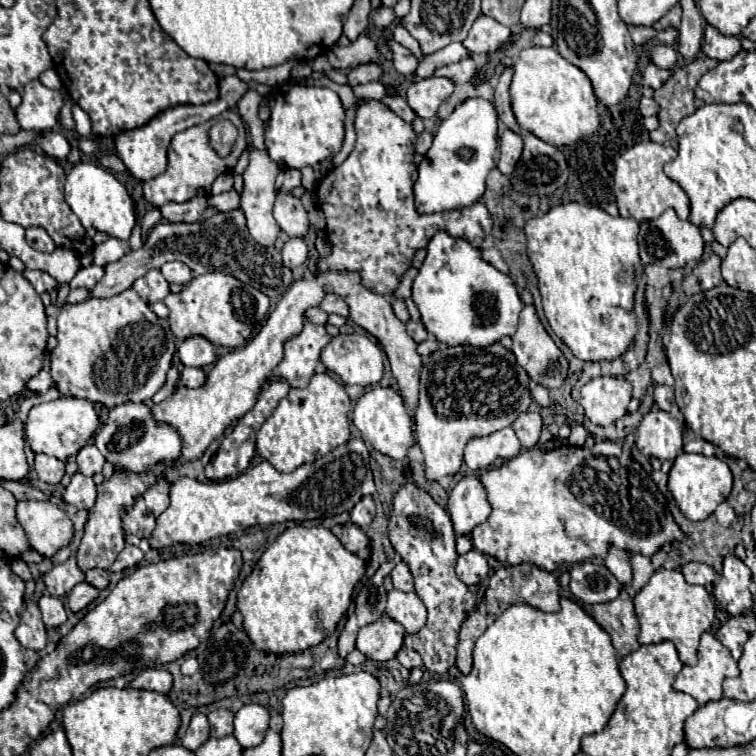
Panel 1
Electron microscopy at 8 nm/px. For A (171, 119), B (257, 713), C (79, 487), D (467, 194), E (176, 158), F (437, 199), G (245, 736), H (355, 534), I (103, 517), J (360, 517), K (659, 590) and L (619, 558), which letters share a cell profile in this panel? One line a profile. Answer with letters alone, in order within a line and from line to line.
A
B G
C
D F
E
H
I
J
K
L

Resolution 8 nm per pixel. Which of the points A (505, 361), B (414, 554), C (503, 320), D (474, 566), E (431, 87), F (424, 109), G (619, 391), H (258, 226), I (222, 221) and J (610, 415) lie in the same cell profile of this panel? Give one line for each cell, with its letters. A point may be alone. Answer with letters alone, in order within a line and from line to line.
A
B
C
D
E F
G J
H
I

